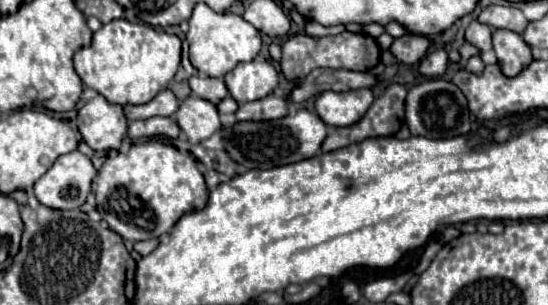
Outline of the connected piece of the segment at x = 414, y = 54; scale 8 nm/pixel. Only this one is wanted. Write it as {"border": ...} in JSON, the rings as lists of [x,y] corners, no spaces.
{"border":[[[405,33],[403,37],[395,39],[389,51],[401,61],[401,63],[417,63],[425,55],[425,39],[423,37],[413,37]]]}

